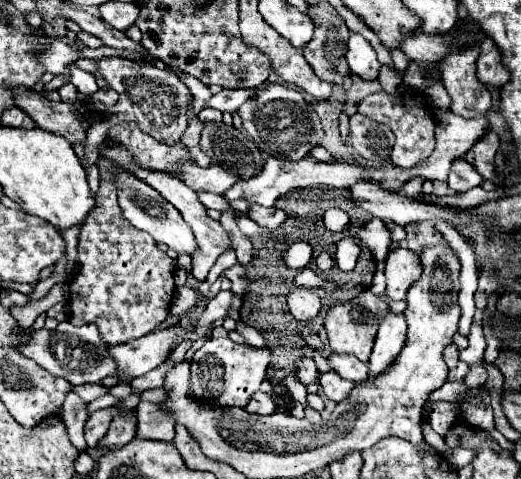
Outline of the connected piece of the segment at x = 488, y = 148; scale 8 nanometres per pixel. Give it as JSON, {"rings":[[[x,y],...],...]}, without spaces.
{"rings":[[[488,129],[488,135],[484,135],[484,139],[478,139],[468,151],[468,155],[464,155],[464,159],[472,163],[484,179],[492,179],[496,183],[498,179],[494,175],[494,155],[496,155],[498,143],[500,143],[498,135],[492,129]]]}

